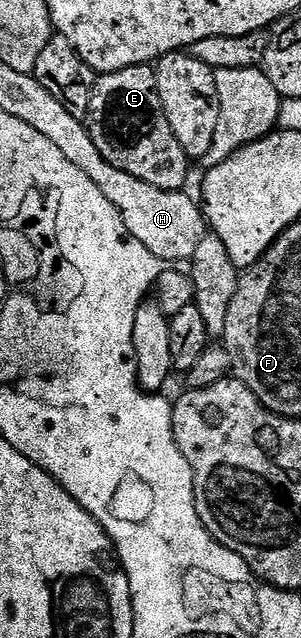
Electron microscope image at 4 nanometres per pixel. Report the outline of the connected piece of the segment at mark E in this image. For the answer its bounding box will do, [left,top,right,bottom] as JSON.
[85,64,189,192]

